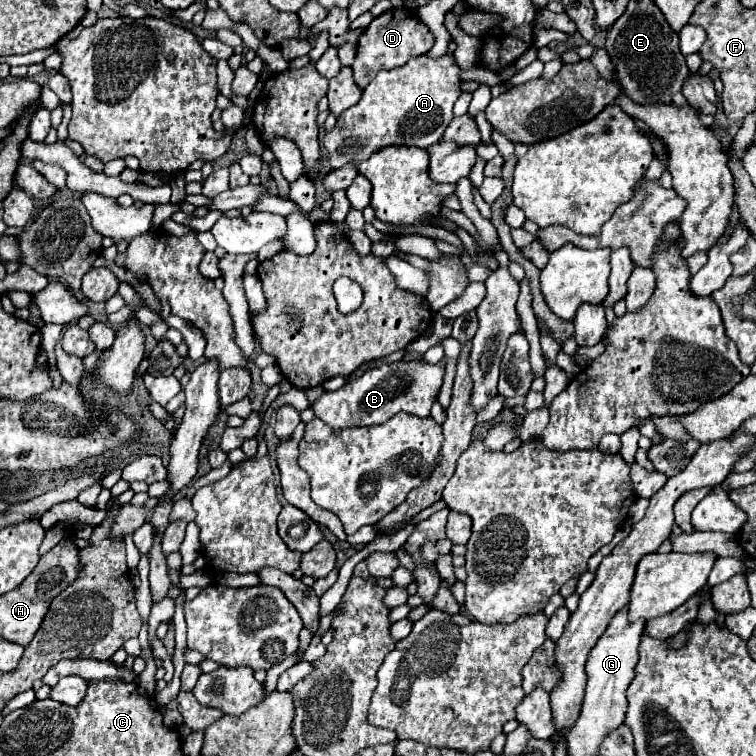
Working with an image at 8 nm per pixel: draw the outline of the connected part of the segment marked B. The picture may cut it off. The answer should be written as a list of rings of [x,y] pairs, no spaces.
[[[402,359],[396,363],[374,365],[344,387],[336,391],[324,391],[312,403],[312,411],[318,419],[322,419],[334,429],[380,425],[400,411],[406,411],[416,417],[428,417],[444,383],[444,371],[446,359],[434,365],[424,359]]]

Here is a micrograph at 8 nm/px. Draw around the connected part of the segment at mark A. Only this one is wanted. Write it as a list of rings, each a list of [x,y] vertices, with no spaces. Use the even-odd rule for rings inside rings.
[[[450,53],[444,55],[444,61],[428,61],[426,55],[420,55],[402,67],[380,71],[364,89],[362,99],[342,111],[336,127],[326,131],[324,147],[330,167],[338,169],[346,163],[366,161],[372,153],[390,145],[430,147],[438,143],[454,117],[452,107],[462,93],[458,73],[460,67]]]

